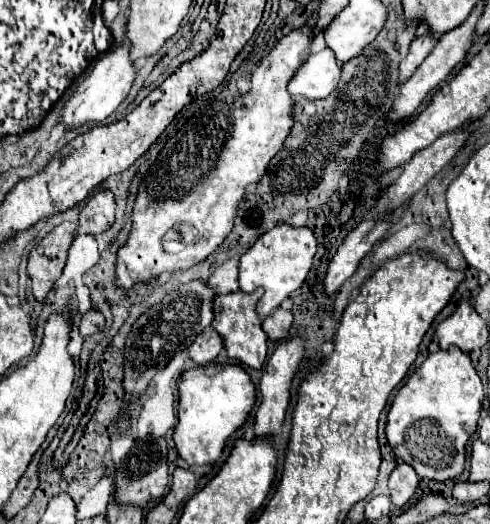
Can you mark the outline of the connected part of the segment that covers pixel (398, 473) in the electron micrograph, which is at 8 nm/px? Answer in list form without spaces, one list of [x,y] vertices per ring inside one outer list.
[[[399,460],[395,470],[389,476],[389,490],[391,490],[393,506],[403,508],[417,494],[417,486],[419,486],[417,472],[409,464],[403,464],[403,460]]]

